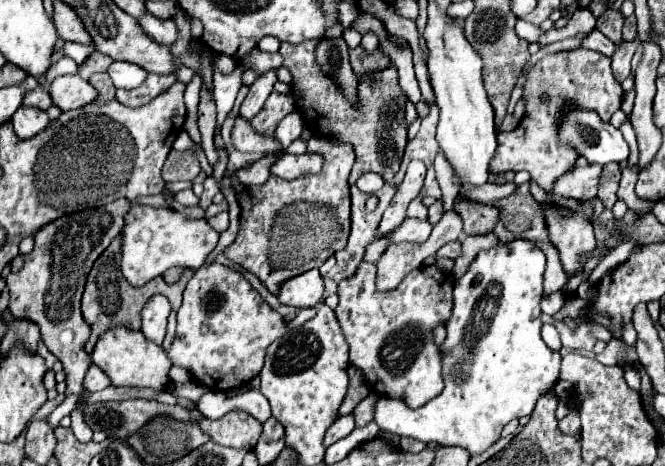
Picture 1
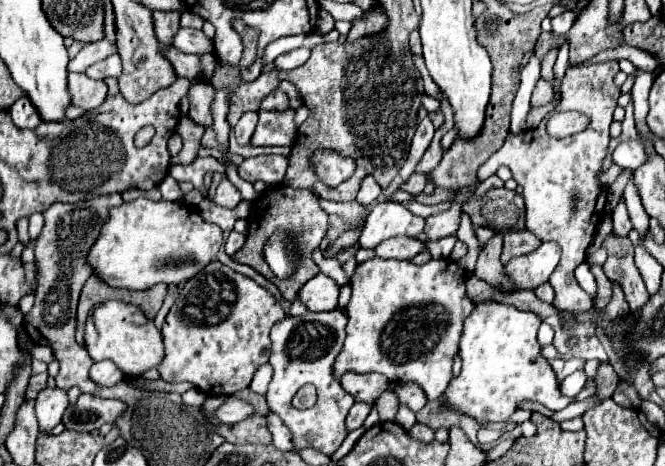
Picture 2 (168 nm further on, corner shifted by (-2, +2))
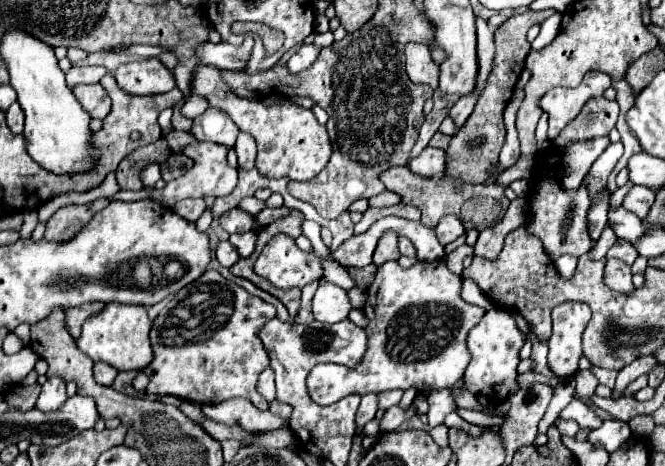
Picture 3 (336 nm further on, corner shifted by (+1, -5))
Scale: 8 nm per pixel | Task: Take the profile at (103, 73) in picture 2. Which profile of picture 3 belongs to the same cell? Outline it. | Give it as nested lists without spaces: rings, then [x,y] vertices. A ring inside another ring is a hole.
[[[79,65],[79,67],[73,67],[67,73],[67,85],[75,87],[79,83],[99,83],[103,75],[107,75],[105,67],[99,67],[99,65]]]

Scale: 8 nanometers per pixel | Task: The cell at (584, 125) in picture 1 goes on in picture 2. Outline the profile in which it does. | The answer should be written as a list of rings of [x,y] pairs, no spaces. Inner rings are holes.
[[[630,140],[630,142],[618,144],[618,148],[614,150],[614,156],[612,156],[612,158],[614,158],[614,162],[616,162],[620,168],[636,170],[636,168],[640,168],[642,164],[646,164],[648,154],[646,154],[644,144],[640,144],[638,140]]]

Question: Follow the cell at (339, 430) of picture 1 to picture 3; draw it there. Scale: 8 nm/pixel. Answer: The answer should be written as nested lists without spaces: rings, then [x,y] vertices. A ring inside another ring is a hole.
[[[367,393],[361,397],[361,405],[357,409],[357,417],[355,417],[355,425],[363,427],[365,423],[369,423],[377,413],[377,395],[375,393]]]

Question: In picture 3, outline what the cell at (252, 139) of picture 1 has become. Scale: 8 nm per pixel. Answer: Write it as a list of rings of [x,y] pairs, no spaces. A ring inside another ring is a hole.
[[[199,65],[195,67],[191,79],[191,95],[201,95],[209,101],[211,107],[219,107],[227,111],[233,123],[255,137],[257,141],[257,161],[261,173],[289,177],[295,181],[309,181],[315,177],[331,157],[331,141],[327,129],[317,123],[315,115],[309,109],[301,109],[291,101],[281,101],[277,105],[267,105],[265,101],[253,99],[237,99],[229,87],[225,87],[219,69]]]

